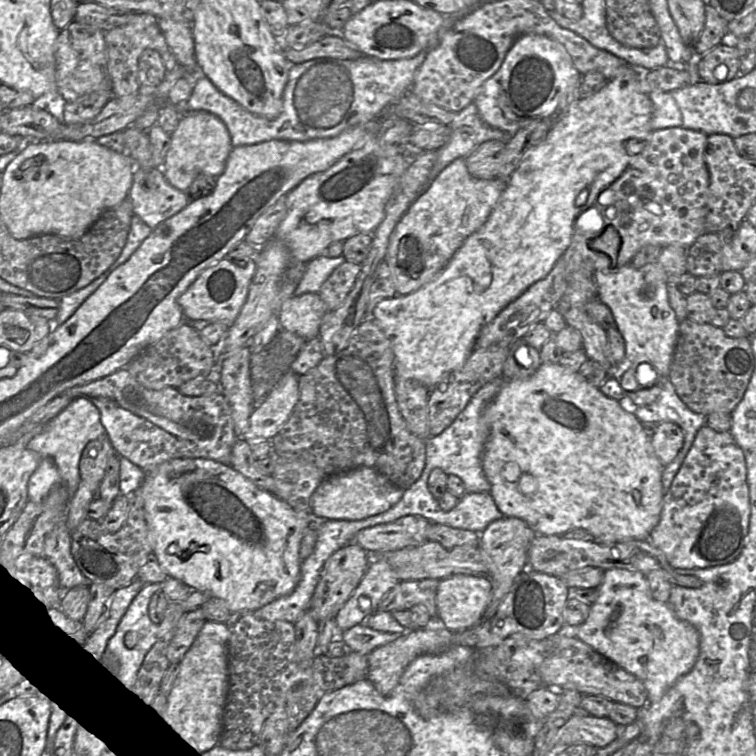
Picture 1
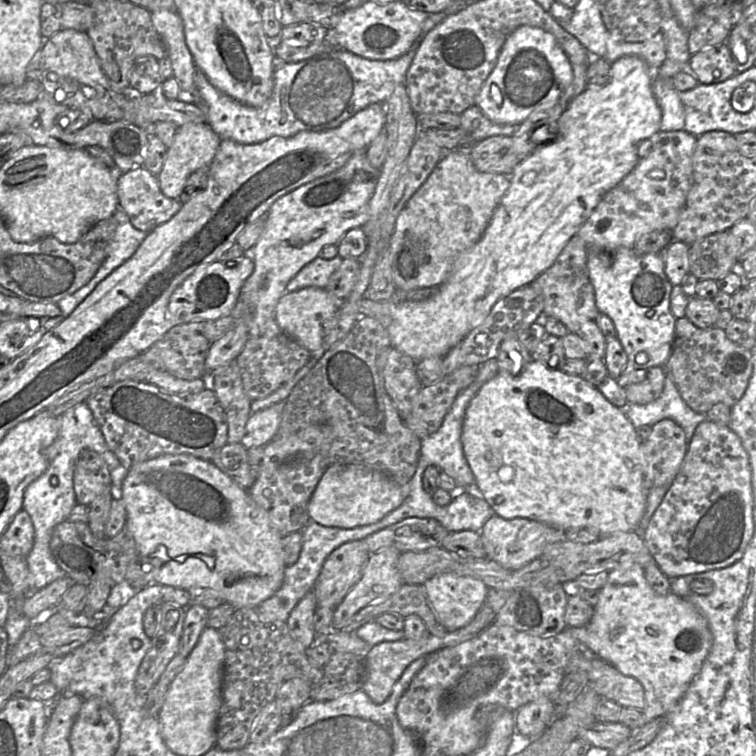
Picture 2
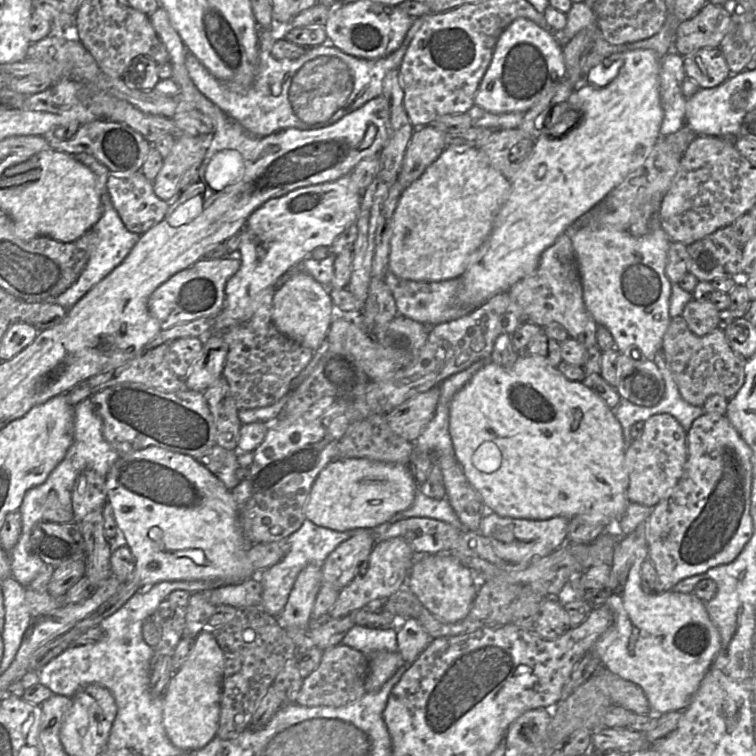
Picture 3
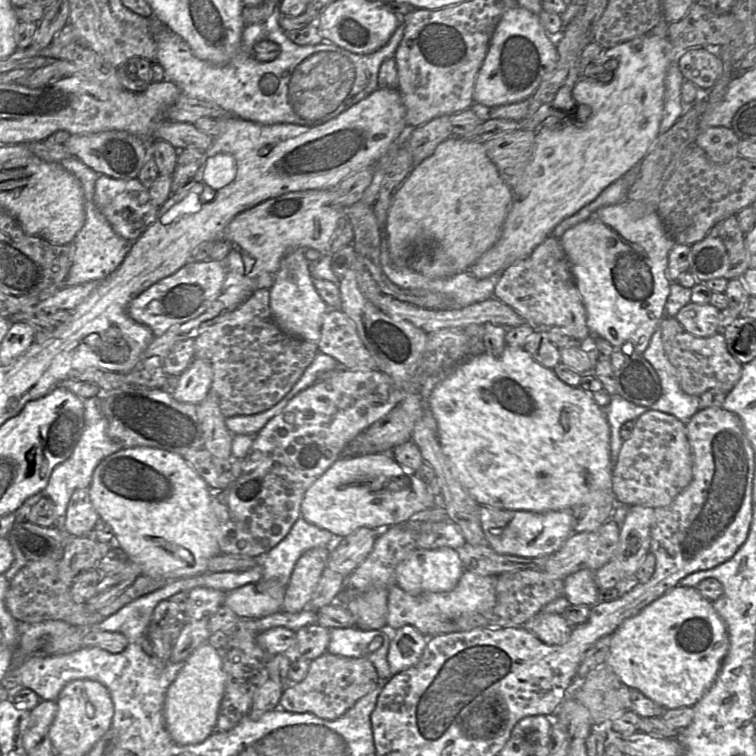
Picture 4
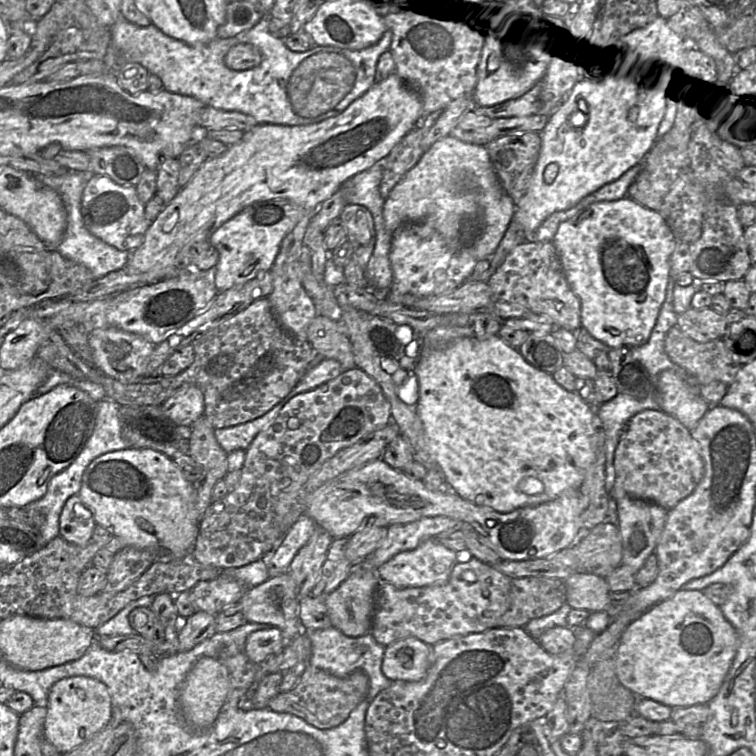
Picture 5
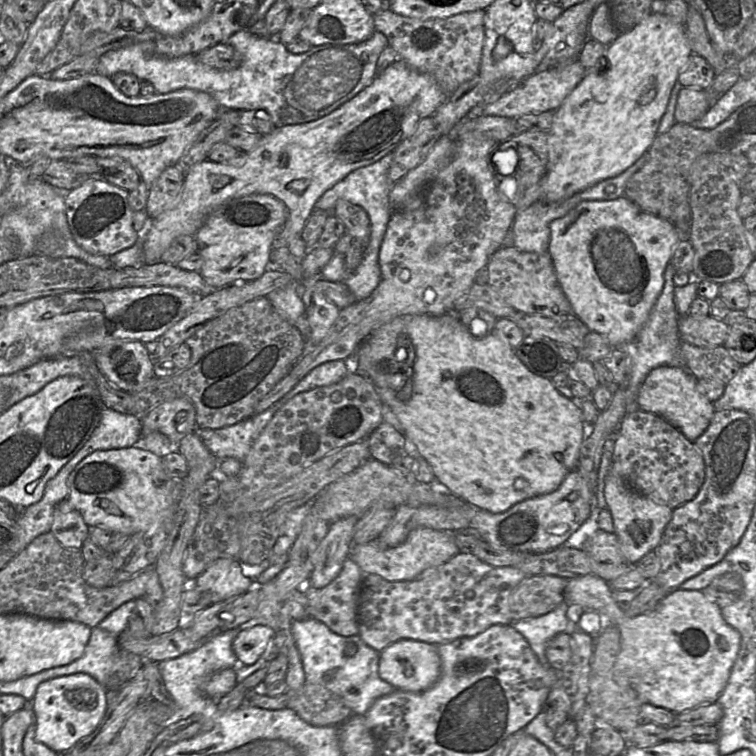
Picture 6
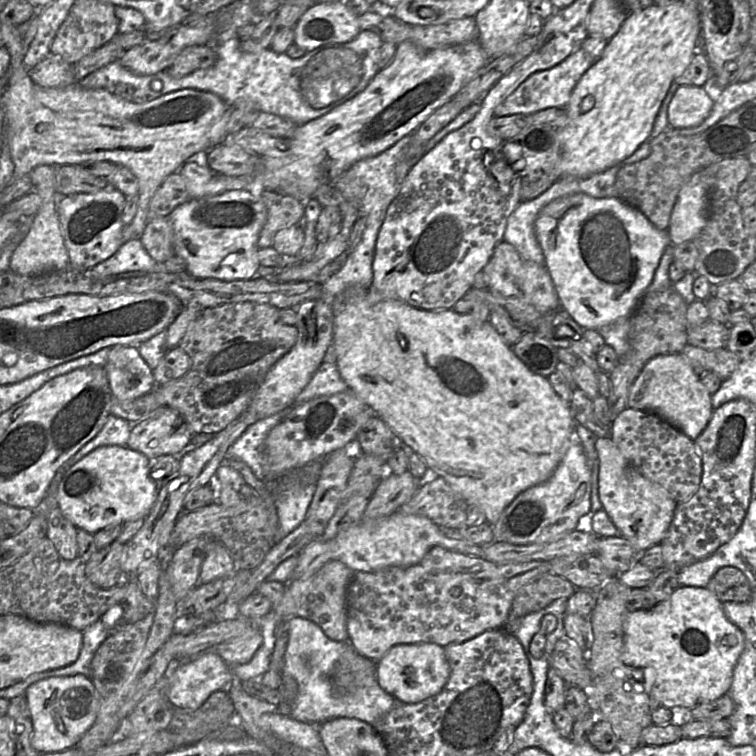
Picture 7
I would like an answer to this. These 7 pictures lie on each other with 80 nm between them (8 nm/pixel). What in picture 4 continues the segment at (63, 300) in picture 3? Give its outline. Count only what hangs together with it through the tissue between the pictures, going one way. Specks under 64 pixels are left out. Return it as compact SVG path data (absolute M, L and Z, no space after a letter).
M74 156L62 160L61 165L72 173L80 182L84 195L85 223L71 242L74 246L74 256L66 286L76 286L92 281L102 281L114 272L130 252L134 242L119 236L94 201L95 183L100 176L90 167Z

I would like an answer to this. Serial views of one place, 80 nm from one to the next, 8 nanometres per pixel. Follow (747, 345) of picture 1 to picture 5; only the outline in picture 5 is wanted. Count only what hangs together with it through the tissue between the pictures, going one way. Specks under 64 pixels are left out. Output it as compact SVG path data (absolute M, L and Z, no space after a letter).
M678 325L673 326L668 331L664 348L669 358L675 364L682 367L690 376L694 377L699 386L712 381L720 381L729 386L735 380L741 367L741 365L733 360L723 339L715 339L706 343L700 343L684 334Z

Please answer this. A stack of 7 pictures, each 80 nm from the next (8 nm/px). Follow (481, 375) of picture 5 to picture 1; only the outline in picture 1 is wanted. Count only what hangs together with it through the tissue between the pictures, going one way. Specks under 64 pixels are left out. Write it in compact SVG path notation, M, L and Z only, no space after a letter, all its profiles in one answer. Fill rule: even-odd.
M542 363L529 378L506 381L487 406L487 423L490 428L490 435L481 459L483 472L491 486L489 494L502 515L521 519L535 533L544 536L563 536L572 530L585 530L593 535L595 542L602 544L649 540L651 532L660 520L664 505L662 476L665 467L653 451L651 437L646 426L631 410L631 407L626 410L620 402L604 395L599 388L589 384L579 373L560 365ZM524 474L531 474L538 482L538 489L531 496L522 494L519 489L518 482Z

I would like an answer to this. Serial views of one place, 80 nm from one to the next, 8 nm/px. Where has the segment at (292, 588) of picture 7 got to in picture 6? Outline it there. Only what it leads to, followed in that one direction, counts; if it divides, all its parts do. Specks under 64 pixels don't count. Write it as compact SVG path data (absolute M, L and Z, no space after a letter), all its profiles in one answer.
M348 558L339 575L323 588L314 588L309 582L302 586L301 591L308 600L310 617L326 625L332 632L342 637L358 636L358 603L359 594L366 574L350 558Z

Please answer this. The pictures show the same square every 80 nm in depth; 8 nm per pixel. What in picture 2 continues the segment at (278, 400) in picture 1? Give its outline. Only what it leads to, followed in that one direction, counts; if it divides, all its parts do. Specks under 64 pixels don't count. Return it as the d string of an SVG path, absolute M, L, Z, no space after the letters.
M284 402L252 413L245 426L241 444L246 448L264 447L276 435L281 420Z

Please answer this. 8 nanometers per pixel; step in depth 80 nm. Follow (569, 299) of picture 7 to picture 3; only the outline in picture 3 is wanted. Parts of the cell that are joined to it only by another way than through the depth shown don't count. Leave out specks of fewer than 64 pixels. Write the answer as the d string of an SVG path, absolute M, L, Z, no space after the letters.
M585 224L571 237L571 241L581 277L584 304L595 322L610 331L619 354L635 361L653 361L655 354L662 350L663 337L671 320L672 283L665 272L671 243L667 233L659 228L642 236L633 236L629 231L612 225Z

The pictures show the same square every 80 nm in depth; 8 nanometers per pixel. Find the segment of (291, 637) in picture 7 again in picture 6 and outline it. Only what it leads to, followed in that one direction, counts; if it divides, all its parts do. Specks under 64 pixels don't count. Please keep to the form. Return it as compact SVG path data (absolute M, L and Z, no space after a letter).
M313 618L293 620L291 623L291 631L301 656L305 682L321 685L339 696L351 709L352 714L364 716L377 699L396 690L394 686L385 682L379 676L380 652L366 645L359 636L342 637Z

